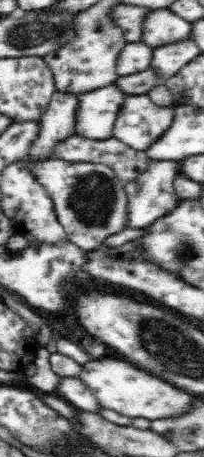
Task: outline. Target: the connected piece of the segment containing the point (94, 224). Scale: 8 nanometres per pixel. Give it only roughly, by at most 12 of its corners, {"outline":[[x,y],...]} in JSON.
{"outline":[[27,160],[67,240],[96,250],[128,224],[126,182],[100,162]]}

